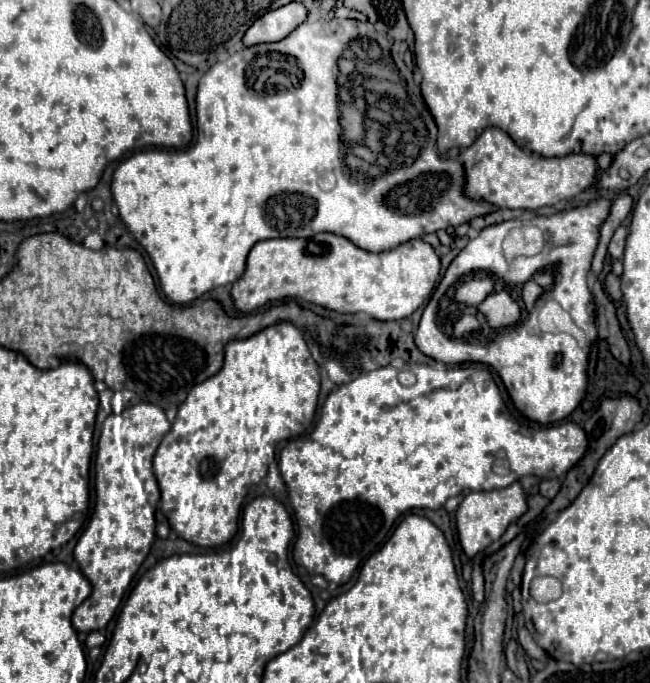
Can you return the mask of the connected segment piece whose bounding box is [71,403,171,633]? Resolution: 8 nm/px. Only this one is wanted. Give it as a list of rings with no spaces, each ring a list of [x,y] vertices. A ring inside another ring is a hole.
[[[137,403],[119,415],[109,415],[103,423],[95,457],[95,511],[89,525],[75,545],[75,561],[83,575],[91,581],[93,593],[73,613],[77,631],[105,629],[117,613],[133,575],[145,561],[156,536],[157,522],[166,519],[158,509],[161,499],[157,479],[153,475],[153,455],[161,437],[171,429],[165,411],[153,403]],[[161,513],[163,517],[157,517]]]

